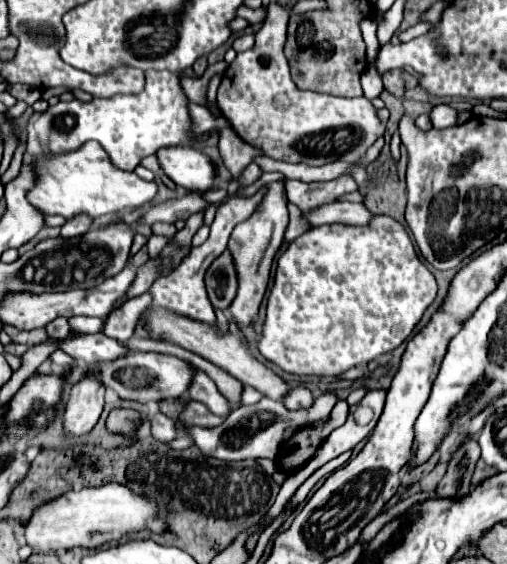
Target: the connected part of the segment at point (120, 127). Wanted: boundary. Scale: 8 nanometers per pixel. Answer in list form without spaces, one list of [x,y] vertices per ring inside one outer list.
[[[145,71],[145,89],[135,95],[115,97],[93,97],[89,103],[81,101],[59,101],[45,113],[35,113],[27,125],[27,153],[23,163],[31,163],[33,155],[39,153],[63,153],[75,151],[85,141],[97,141],[111,163],[123,171],[133,171],[139,161],[153,155],[161,147],[171,145],[193,145],[197,139],[191,137],[191,115],[189,99],[185,97],[179,75],[169,71]]]

